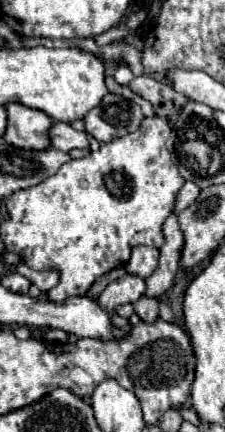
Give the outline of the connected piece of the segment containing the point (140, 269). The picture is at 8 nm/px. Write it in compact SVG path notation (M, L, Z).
M136 246L132 248L132 256L126 264L126 272L136 274L140 278L148 278L158 266L158 256L160 252L154 246Z

